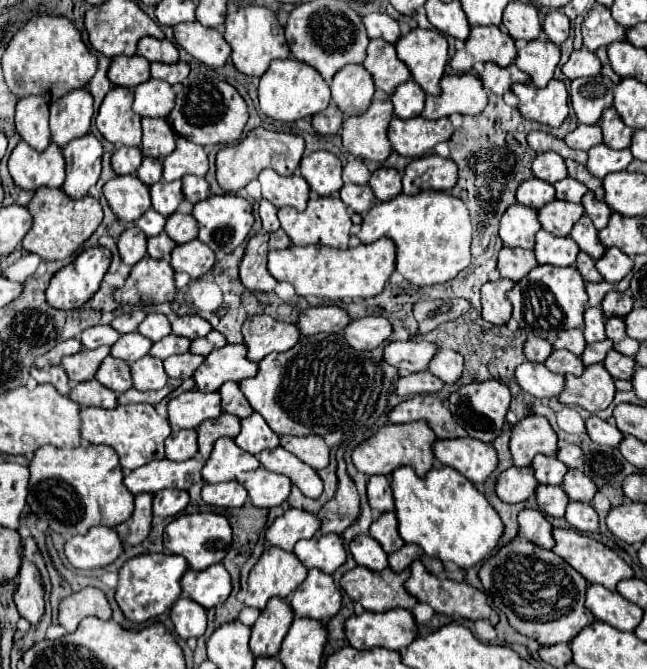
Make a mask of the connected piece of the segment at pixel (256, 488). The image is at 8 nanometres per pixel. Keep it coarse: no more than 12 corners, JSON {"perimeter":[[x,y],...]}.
{"perimeter":[[266,471],[240,473],[250,501],[264,509],[284,503],[292,483]]}

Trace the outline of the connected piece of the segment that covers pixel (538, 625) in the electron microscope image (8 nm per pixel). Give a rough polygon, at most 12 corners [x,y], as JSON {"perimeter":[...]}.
{"perimeter":[[520,535],[482,563],[492,605],[540,645],[594,621],[588,583]]}

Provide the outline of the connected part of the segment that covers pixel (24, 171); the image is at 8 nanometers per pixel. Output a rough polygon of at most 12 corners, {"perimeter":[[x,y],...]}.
{"perimeter":[[20,141],[10,153],[14,185],[26,191],[58,189],[62,149],[44,153]]}

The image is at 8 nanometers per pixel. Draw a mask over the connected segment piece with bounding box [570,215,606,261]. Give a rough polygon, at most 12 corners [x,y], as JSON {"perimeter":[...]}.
{"perimeter":[[588,215],[574,223],[570,237],[594,261],[606,251]]}

